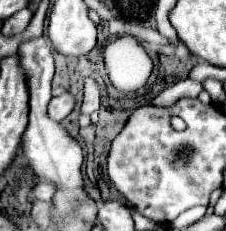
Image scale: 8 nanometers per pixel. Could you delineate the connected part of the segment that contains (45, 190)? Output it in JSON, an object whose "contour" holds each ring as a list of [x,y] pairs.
{"contour":[[[39,181],[35,187],[33,187],[33,191],[31,191],[31,197],[33,199],[39,199],[39,201],[49,201],[51,197],[53,197],[53,185],[49,185],[49,183],[45,183],[45,181]]]}

